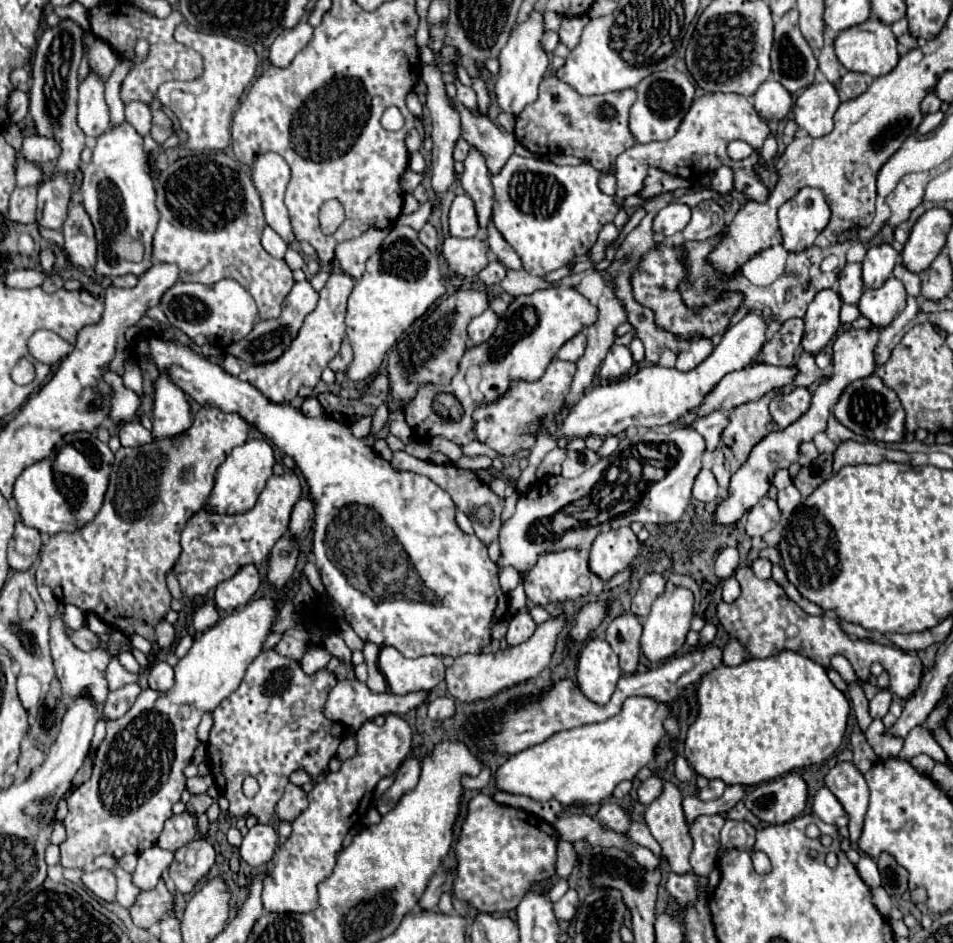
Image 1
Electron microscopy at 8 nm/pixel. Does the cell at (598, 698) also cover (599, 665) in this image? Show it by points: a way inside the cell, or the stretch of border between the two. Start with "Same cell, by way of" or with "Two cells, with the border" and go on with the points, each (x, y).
Same cell, by way of (602, 683)

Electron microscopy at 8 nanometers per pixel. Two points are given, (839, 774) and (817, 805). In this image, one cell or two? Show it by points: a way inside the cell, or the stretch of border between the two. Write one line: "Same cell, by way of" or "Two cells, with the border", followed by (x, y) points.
Two cells, with the border (824, 785), (833, 792), (837, 800), (843, 805), (848, 816), (848, 826)

